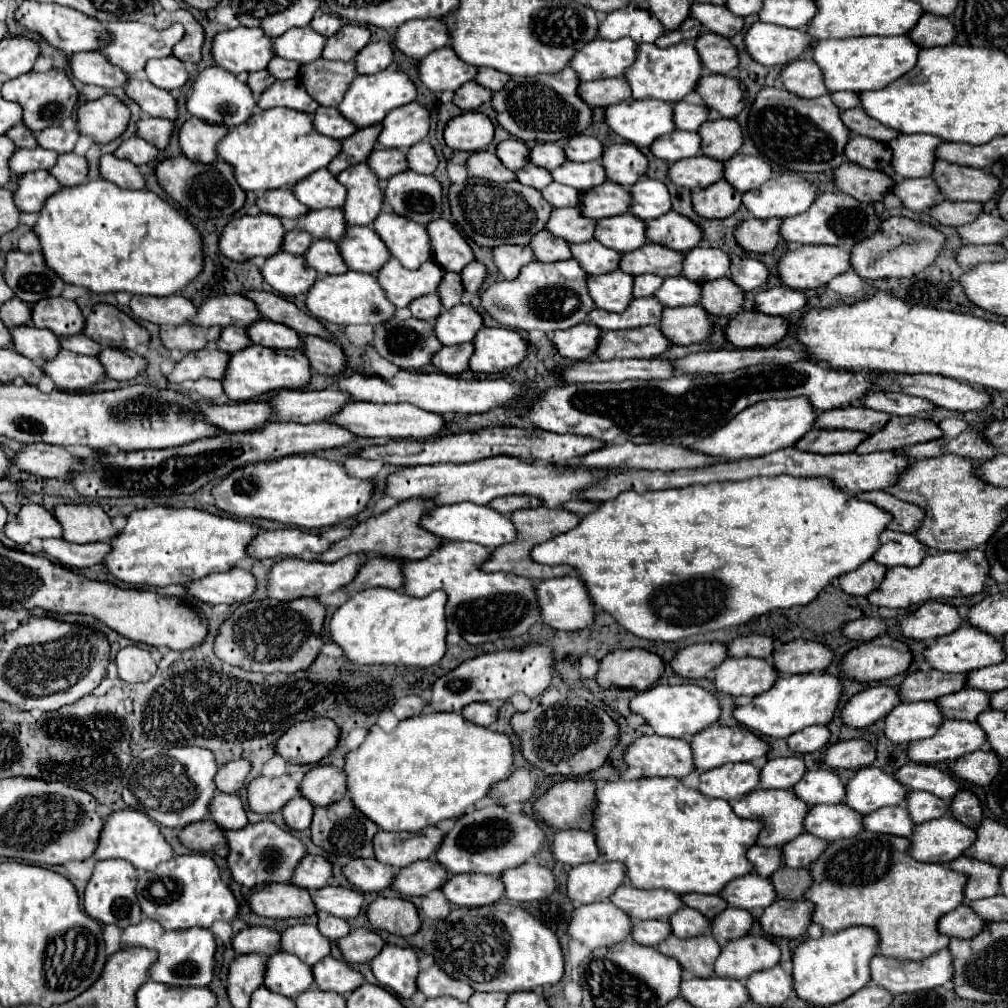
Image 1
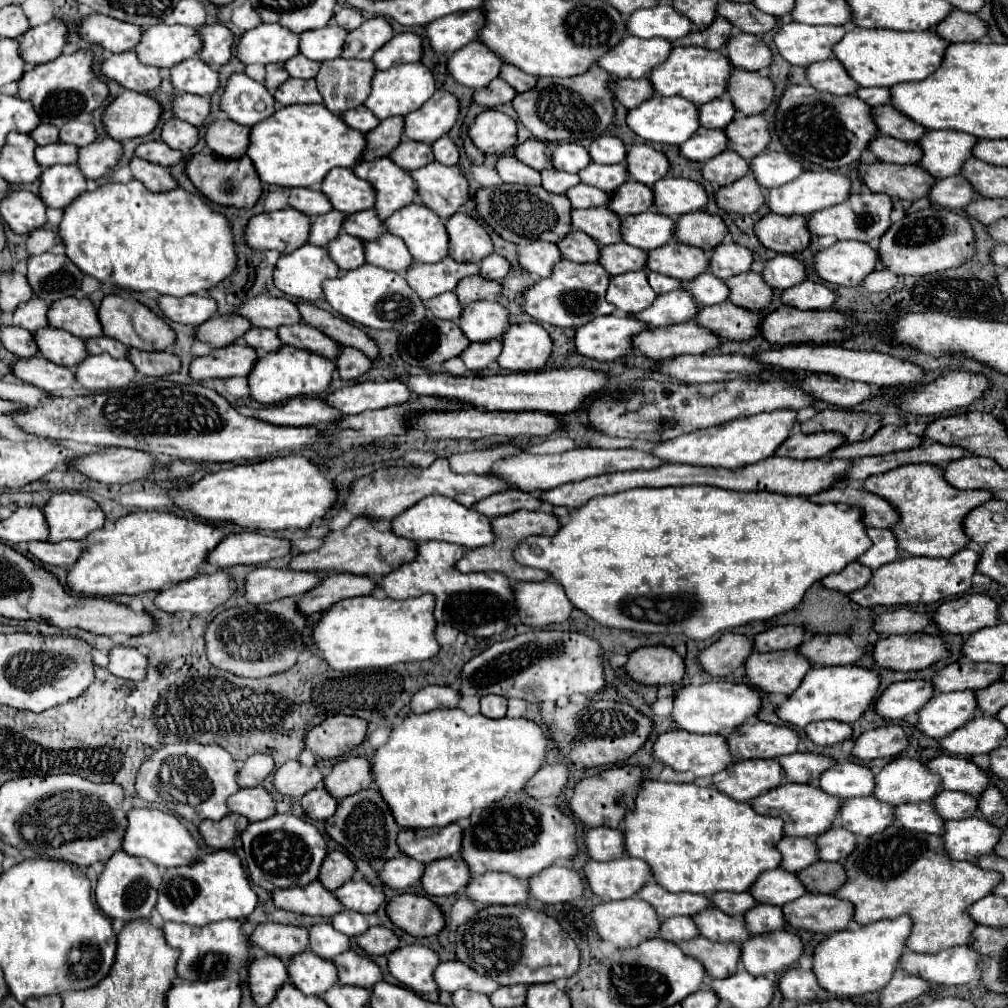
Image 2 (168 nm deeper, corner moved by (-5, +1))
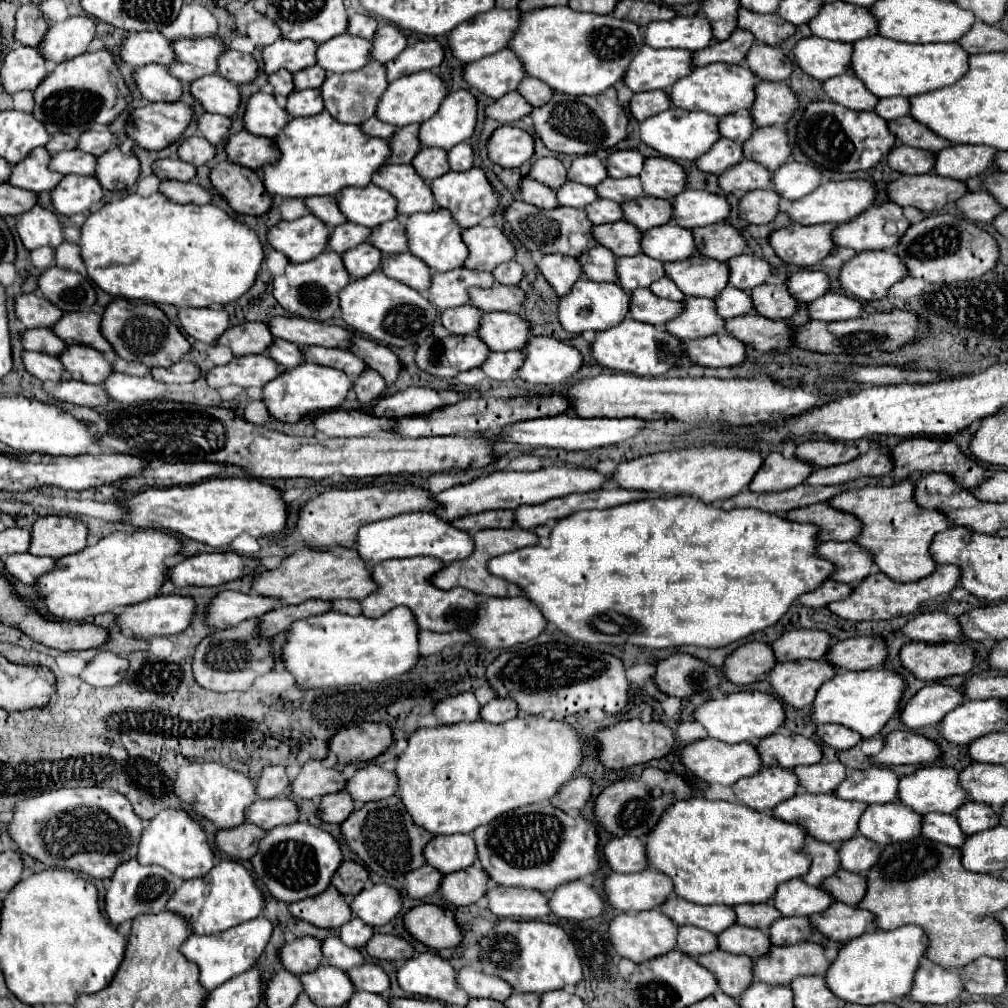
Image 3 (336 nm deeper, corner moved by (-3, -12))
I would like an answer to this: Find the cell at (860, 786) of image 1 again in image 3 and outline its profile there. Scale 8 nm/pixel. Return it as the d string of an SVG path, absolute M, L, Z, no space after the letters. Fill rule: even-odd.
M948 766L918 768L910 776L904 776L898 786L898 798L902 804L914 808L914 812L956 812L966 802L966 792L960 784L958 770ZM928 808L952 808L952 810L928 810Z

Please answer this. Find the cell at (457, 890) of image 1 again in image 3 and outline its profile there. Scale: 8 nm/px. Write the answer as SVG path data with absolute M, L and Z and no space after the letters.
M492 886L488 896L488 908L500 918L544 918L548 916L550 904L548 896L534 892L530 888L506 888Z

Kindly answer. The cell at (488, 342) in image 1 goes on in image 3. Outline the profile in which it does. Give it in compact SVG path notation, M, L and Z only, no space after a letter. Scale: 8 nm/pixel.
M548 336L530 338L524 350L526 364L520 368L518 376L530 384L554 388L576 376L584 364L584 356L578 348Z

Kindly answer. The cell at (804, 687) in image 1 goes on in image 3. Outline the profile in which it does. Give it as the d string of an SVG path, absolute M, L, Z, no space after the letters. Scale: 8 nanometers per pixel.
M886 668L862 670L862 672L838 672L834 680L828 680L820 690L812 706L812 722L814 724L842 724L854 728L864 738L876 736L884 724L900 710L900 700L906 690L906 678L898 672L890 672Z

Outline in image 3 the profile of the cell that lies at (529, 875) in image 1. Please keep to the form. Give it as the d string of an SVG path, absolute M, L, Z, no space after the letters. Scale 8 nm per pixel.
M574 880L570 884L562 884L550 896L552 912L560 918L570 920L588 920L596 918L604 910L602 896L584 880Z

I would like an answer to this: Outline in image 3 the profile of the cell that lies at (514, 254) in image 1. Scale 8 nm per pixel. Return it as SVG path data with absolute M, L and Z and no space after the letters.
M548 254L538 264L540 272L546 276L546 280L554 286L558 296L566 296L574 282L582 276L582 266L578 258L562 256L562 254Z

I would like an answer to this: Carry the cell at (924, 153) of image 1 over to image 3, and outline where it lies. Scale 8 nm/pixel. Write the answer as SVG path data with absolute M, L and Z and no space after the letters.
M956 144L944 148L936 154L936 174L956 178L966 182L972 176L978 176L994 166L994 156L998 150L990 146L970 146Z

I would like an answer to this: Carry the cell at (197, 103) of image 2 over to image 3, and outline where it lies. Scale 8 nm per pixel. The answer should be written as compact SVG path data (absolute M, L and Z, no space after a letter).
M204 114L200 120L198 120L198 128L200 128L200 134L210 140L210 144L218 144L230 130L232 126L232 120L226 118L226 116L220 116L220 114Z

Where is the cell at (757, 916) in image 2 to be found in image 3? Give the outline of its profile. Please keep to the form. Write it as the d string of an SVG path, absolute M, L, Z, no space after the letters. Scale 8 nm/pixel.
M780 918L768 930L770 940L776 946L804 942L804 940L808 940L810 932L812 932L812 924L808 918Z

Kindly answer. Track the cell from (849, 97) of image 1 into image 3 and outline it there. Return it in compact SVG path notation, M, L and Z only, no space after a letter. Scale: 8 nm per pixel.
M880 98L874 112L886 120L902 118L902 116L910 114L910 100L906 100L906 98Z

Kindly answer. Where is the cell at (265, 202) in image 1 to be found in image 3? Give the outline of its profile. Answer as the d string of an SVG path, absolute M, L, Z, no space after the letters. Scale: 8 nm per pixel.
M312 196L310 200L304 202L312 210L312 214L318 216L322 222L326 222L330 228L336 228L338 224L346 222L346 216L338 208L336 196Z

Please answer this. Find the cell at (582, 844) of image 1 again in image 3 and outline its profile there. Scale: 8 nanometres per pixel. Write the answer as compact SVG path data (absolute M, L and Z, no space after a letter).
M612 838L604 846L604 856L614 872L642 872L648 868L646 842L642 838Z

